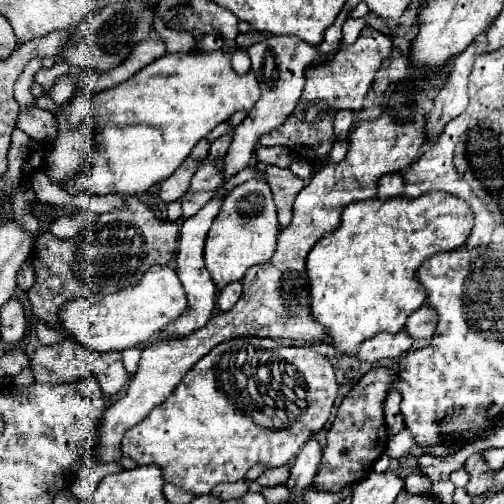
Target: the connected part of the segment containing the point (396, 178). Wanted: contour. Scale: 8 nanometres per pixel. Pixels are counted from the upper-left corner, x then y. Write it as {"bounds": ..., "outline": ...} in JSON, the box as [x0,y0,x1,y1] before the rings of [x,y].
{"bounds":[378,172,404,198],"outline":[[[400,172],[396,174],[386,174],[384,178],[380,178],[378,182],[378,198],[392,198],[392,196],[400,196],[404,194],[404,178]]]}

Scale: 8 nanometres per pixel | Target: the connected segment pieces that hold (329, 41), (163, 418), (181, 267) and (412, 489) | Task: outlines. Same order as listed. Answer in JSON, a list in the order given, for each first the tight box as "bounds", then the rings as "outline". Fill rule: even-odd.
[{"bounds":[316,10,346,54],"outline":[[[346,10],[340,14],[340,18],[334,22],[332,28],[326,30],[326,36],[324,36],[324,42],[316,48],[320,54],[330,54],[338,48],[340,40],[342,40],[342,24],[346,22]]]},{"bounds":[122,338,338,494],"outline":[[[236,338],[222,342],[196,362],[170,398],[156,406],[140,424],[126,430],[122,454],[138,464],[162,466],[164,480],[178,488],[210,494],[216,484],[242,480],[254,464],[266,464],[270,468],[288,464],[312,434],[324,430],[336,392],[338,382],[332,364],[312,348],[286,348],[270,338]],[[252,374],[254,394],[246,388]],[[264,384],[270,384],[270,396]]]},{"bounds":[160,196,222,338],"outline":[[[214,196],[196,216],[184,220],[182,224],[182,234],[180,234],[180,246],[178,246],[178,254],[176,254],[176,272],[180,276],[180,282],[184,286],[184,292],[186,292],[186,298],[188,298],[188,308],[186,312],[176,318],[174,322],[170,322],[160,338],[184,338],[186,334],[192,334],[194,330],[202,328],[214,314],[214,308],[216,308],[216,286],[212,286],[212,278],[204,266],[204,240],[206,240],[206,234],[210,230],[210,224],[212,220],[216,218],[218,214],[218,208],[220,208],[222,200],[218,196]]]},{"bounds":[406,472,432,494],"outline":[[[410,472],[406,476],[406,482],[408,482],[408,492],[410,494],[430,494],[430,488],[432,488],[432,482],[422,474],[422,472]]]}]

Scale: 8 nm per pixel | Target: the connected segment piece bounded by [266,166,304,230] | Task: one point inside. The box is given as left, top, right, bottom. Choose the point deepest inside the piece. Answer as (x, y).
(285, 185)

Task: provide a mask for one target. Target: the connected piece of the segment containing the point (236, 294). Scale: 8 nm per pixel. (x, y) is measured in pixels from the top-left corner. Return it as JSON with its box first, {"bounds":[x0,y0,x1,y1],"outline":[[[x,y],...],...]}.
{"bounds":[218,282,242,312],"outline":[[[234,282],[232,286],[226,286],[220,294],[218,294],[218,306],[222,312],[228,312],[236,302],[238,298],[242,296],[242,284],[240,282]]]}

